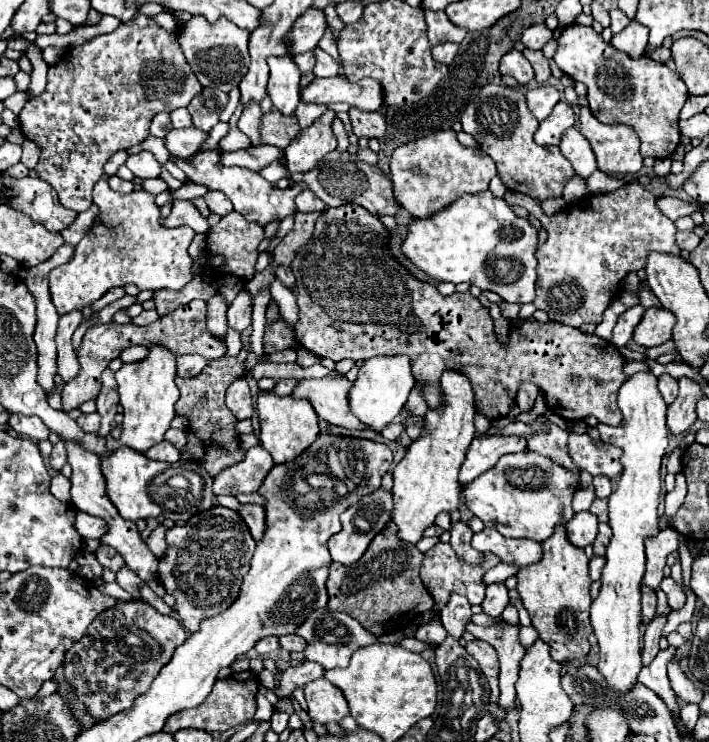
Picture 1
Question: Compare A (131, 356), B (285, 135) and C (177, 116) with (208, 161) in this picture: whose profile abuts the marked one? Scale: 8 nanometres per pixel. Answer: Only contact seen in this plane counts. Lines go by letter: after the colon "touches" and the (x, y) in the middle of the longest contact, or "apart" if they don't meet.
A: apart
B: apart
C: apart

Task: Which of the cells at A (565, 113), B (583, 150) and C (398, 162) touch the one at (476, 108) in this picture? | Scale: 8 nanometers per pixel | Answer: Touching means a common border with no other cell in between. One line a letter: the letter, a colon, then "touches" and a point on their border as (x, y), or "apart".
A: touches (539, 143)
B: touches (567, 159)
C: touches (490, 157)

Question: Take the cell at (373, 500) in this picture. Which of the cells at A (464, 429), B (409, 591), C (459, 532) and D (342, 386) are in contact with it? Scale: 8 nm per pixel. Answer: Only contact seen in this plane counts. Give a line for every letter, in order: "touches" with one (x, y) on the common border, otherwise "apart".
A: touches (393, 504)
B: touches (366, 548)
C: apart
D: apart

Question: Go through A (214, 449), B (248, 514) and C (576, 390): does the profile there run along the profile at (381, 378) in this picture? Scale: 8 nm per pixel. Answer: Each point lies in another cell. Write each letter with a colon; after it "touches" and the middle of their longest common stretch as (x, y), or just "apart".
A: apart
B: apart
C: touches (395, 355)

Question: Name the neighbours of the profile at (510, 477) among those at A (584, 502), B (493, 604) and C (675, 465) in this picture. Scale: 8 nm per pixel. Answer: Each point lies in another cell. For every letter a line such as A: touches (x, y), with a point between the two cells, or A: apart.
A: touches (572, 500)
B: apart
C: apart

